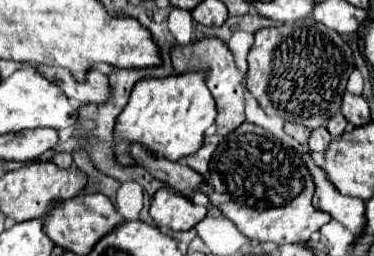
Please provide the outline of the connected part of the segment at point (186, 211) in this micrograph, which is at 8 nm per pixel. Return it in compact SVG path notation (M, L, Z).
M161 187L153 195L149 213L159 229L187 231L207 215L207 209L195 205L191 199L183 197L173 187Z

